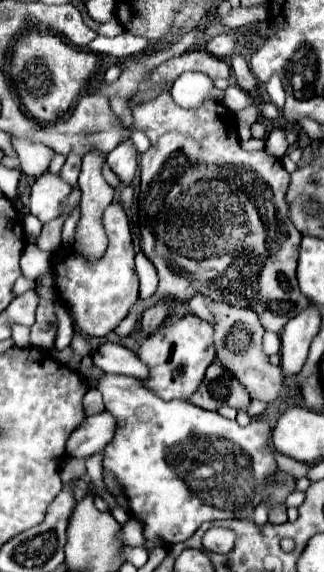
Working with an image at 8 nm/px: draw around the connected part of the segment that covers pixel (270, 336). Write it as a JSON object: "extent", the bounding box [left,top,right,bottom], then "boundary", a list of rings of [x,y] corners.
{"extent":[264,332,280,356],"boundary":[[[266,332],[264,334],[264,352],[268,354],[268,356],[272,356],[272,354],[276,354],[280,350],[280,334],[276,334],[276,332]]]}

